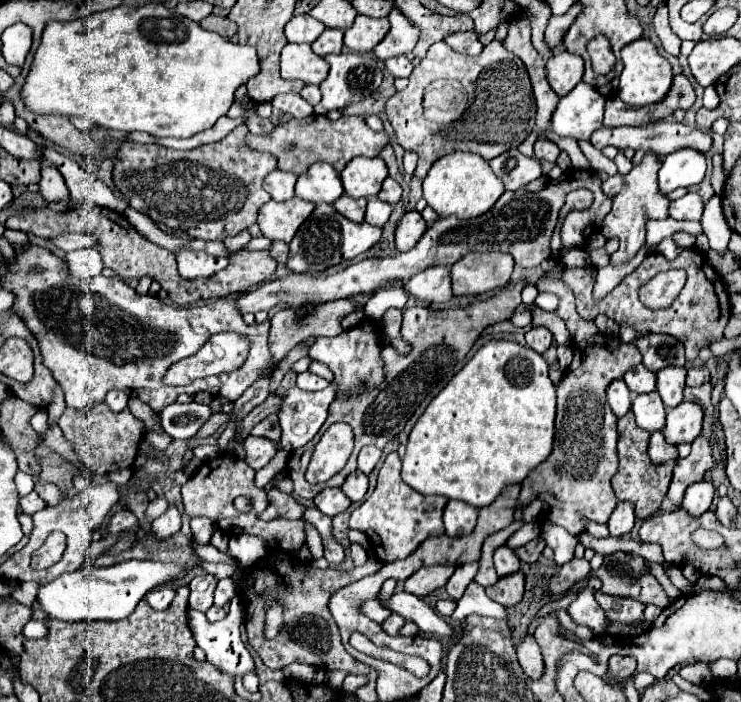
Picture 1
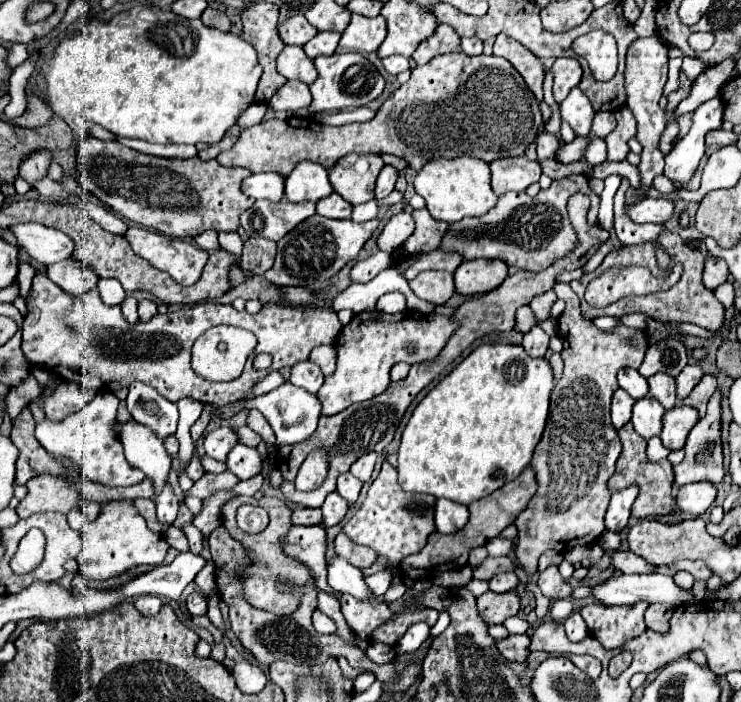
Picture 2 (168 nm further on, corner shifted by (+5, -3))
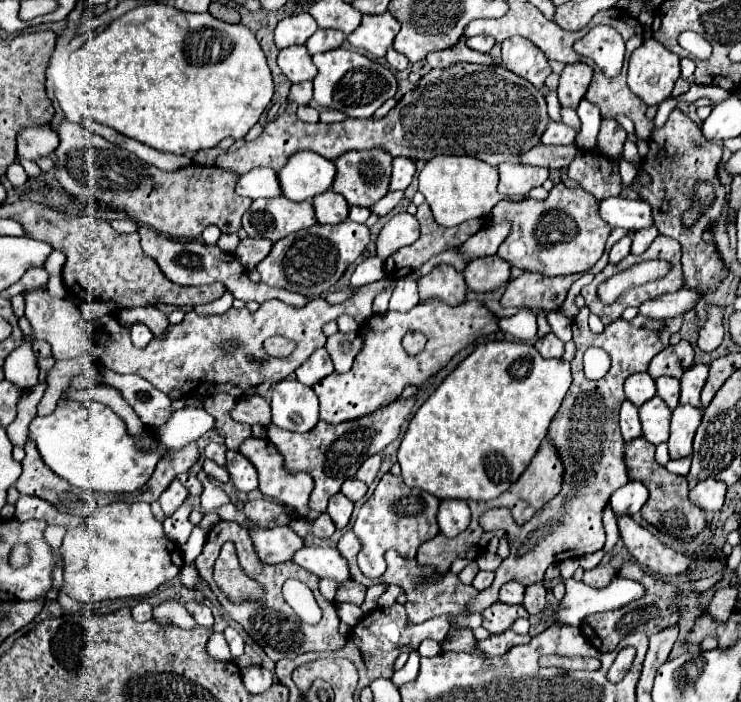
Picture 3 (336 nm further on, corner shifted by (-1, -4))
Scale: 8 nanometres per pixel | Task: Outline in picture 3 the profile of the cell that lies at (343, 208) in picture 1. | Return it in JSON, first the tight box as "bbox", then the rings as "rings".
{"bbox":[313,191,349,223],"rings":[[[325,191],[313,199],[317,223],[341,223],[349,215],[349,203],[335,191]]]}

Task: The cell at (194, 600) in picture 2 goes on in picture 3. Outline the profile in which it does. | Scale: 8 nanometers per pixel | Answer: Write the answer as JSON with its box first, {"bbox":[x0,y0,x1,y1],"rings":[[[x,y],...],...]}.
{"bbox":[185,601,213,629],"rings":[[[189,601],[189,603],[185,603],[185,609],[197,621],[197,625],[207,627],[207,629],[213,627],[213,615],[211,615],[211,609],[207,605],[197,603],[197,601]]]}

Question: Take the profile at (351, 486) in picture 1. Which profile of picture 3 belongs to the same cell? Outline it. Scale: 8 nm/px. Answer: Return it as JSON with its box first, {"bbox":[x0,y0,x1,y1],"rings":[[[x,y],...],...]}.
{"bbox":[341,477,367,501],"rings":[[[351,477],[351,479],[347,479],[347,481],[343,483],[341,493],[343,493],[347,499],[351,499],[351,501],[359,501],[359,499],[367,493],[367,485],[365,485],[363,481]]]}

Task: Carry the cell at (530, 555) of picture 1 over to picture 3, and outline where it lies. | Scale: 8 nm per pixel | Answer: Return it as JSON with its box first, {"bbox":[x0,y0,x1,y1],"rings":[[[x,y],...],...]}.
{"bbox":[473,571,493,591],"rings":[[[479,571],[477,573],[477,577],[473,579],[473,587],[477,589],[477,591],[483,591],[483,589],[487,589],[491,583],[493,583],[493,573],[491,571]]]}

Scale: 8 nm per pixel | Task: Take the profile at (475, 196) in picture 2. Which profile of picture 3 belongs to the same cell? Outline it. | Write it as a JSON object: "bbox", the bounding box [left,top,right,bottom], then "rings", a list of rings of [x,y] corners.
{"bbox":[419,155,503,227],"rings":[[[437,155],[425,163],[419,173],[419,191],[425,195],[435,221],[441,227],[457,227],[463,221],[487,217],[491,209],[503,199],[497,191],[499,173],[497,167],[491,167],[475,157],[459,155]]]}

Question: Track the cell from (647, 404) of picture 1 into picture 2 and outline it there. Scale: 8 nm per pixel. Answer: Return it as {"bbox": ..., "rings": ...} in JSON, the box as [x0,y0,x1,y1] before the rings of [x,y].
{"bbox":[631,396,665,440],"rings":[[[645,396],[645,398],[637,400],[633,406],[633,418],[631,418],[635,432],[645,440],[659,436],[663,414],[665,414],[665,408],[655,398]]]}

